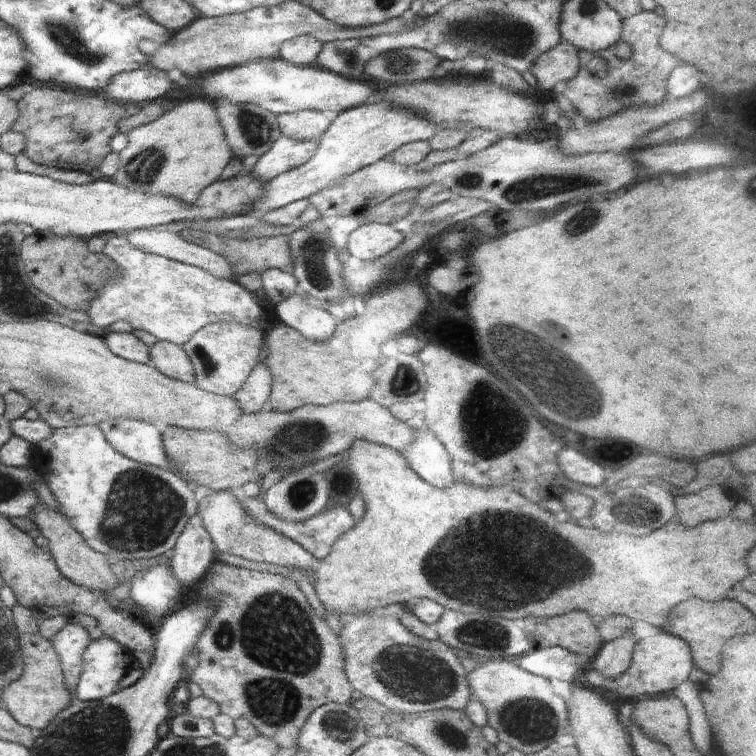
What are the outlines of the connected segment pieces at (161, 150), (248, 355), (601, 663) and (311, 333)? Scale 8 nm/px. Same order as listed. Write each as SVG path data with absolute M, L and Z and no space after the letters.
M204 98L182 100L172 110L167 108L152 122L132 127L126 136L128 144L118 153L119 169L111 180L133 191L176 197L185 203L193 203L203 188L220 179L222 170L234 157L224 142L224 130L220 126L218 116L214 114L214 104Z
M218 321L195 332L181 347L195 370L195 385L219 395L233 397L247 381L252 369L263 360L265 332L251 323Z
M632 630L622 638L606 642L594 660L594 668L602 670L606 676L622 674L630 666L634 644L636 644L636 636Z
M300 291L275 304L279 323L295 328L305 339L320 342L332 336L339 321L323 308L308 302Z

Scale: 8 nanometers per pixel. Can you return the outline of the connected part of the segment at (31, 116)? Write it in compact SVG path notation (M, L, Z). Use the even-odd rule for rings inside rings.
M36 86L17 102L19 115L11 130L27 136L25 153L32 162L90 173L112 152L111 140L119 133L117 122L136 114L145 104L115 101L102 93Z

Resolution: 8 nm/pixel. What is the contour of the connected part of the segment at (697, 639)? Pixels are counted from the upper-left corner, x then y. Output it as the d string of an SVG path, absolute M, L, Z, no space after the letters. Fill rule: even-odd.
M692 598L692 600L682 602L680 606L676 606L668 614L668 622L666 622L666 626L662 630L670 632L670 634L676 634L678 638L684 638L692 648L694 664L700 670L704 670L704 672L708 672L712 676L712 674L720 672L718 656L722 652L722 644L732 636L754 630L754 626L752 626L750 612L742 604L738 604L734 600L710 602L710 600L702 600L702 598Z

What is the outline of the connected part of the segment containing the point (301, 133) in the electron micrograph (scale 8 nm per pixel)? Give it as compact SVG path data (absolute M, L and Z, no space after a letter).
M301 110L277 116L282 135L296 140L318 139L331 121L322 111Z

